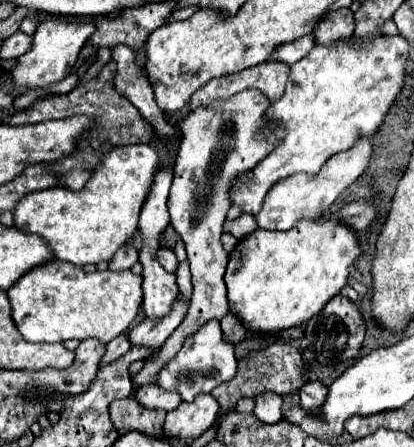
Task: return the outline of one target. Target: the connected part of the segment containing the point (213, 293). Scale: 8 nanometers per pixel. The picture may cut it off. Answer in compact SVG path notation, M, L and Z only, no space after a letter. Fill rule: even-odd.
M246 89L242 93L236 93L230 99L224 101L212 101L208 107L194 109L182 123L182 141L180 151L174 163L174 183L168 197L168 211L172 217L172 227L182 237L188 253L188 263L192 271L192 299L190 309L180 327L168 337L168 341L162 345L162 349L144 363L144 367L132 377L136 387L154 383L160 369L182 349L182 343L188 335L196 333L204 323L212 319L222 319L228 311L228 297L226 297L226 285L224 285L224 271L228 263L228 253L224 251L220 243L222 235L222 223L226 221L226 213L232 205L230 193L234 189L234 183L244 175L250 173L260 159L264 159L270 151L278 147L278 143L284 137L284 125L272 123L266 119L266 109L270 107L270 101L264 93L258 89ZM222 125L232 125L236 131L232 135L232 143L228 149L224 149L224 165L216 177L208 177L210 165L214 161L214 155L220 149L220 129ZM200 203L208 203L204 211L198 211Z

